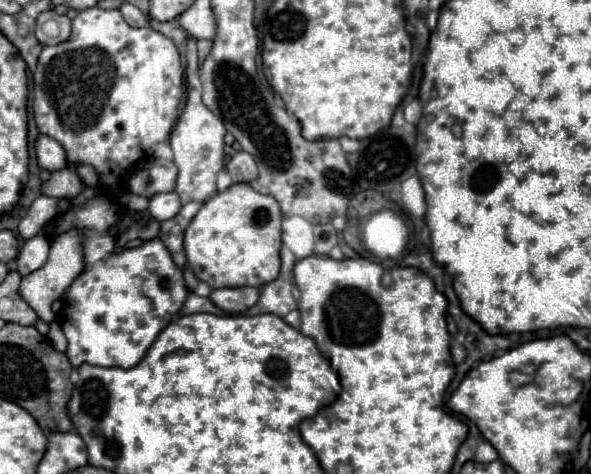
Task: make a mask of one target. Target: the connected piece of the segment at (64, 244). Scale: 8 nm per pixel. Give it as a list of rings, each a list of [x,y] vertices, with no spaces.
[[[70,230],[66,234],[56,236],[50,244],[48,262],[42,268],[38,268],[36,272],[24,276],[22,282],[20,282],[18,294],[34,308],[38,318],[44,320],[46,324],[54,322],[54,318],[56,318],[56,314],[52,312],[52,304],[62,298],[66,288],[72,284],[72,280],[82,272],[82,246],[80,246],[80,240],[82,240],[82,234],[76,232],[76,230]]]

